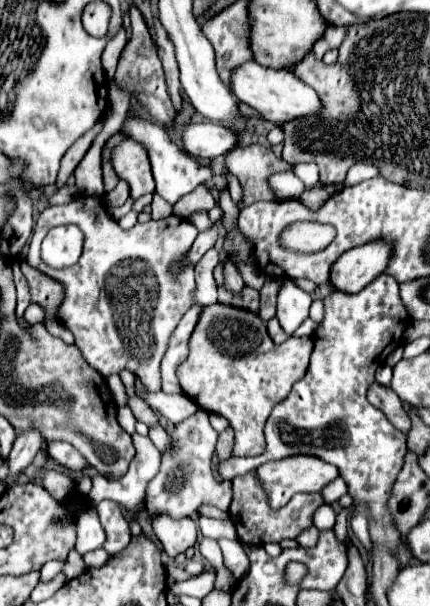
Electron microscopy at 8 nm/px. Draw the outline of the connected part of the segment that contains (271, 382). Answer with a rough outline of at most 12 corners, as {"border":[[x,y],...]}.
{"border":[[203,306],[177,378],[229,420],[235,456],[265,450],[273,406],[313,338],[275,344],[257,312]]}

